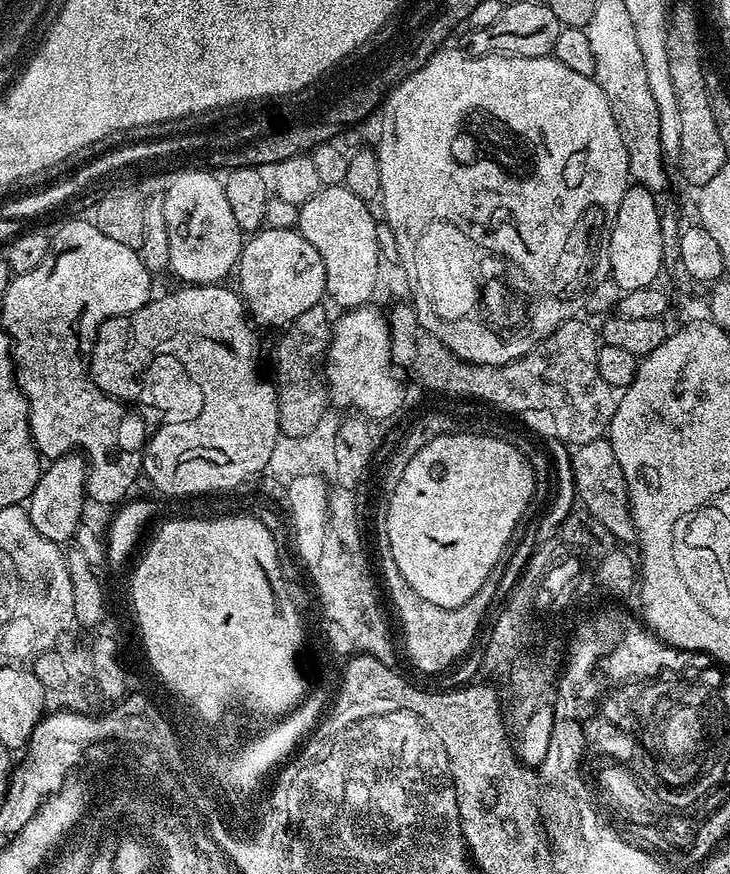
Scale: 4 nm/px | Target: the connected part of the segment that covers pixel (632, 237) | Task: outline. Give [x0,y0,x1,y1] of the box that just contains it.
[610,183,664,293]

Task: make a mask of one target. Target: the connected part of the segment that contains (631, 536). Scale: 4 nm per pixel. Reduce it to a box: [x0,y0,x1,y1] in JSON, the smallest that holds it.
[571,438,637,545]

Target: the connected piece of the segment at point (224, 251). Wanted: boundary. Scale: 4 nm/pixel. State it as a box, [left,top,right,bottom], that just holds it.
[162,170,245,286]

